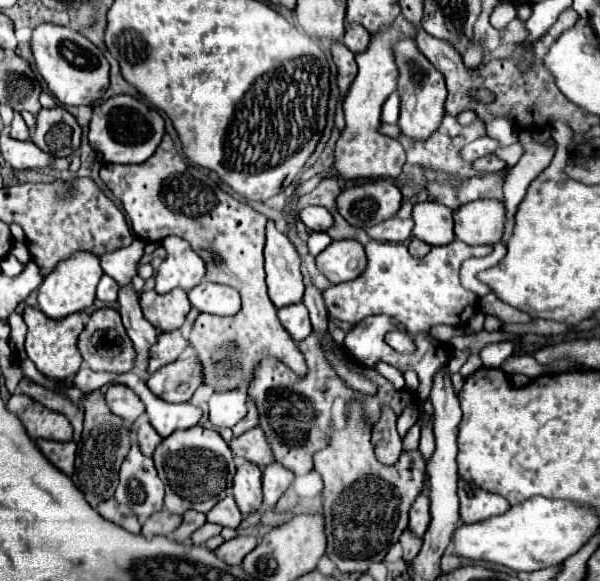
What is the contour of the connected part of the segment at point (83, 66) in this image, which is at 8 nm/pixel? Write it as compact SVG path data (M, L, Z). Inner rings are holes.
M54 23L38 25L32 35L32 53L38 73L44 77L50 93L58 99L58 103L66 107L92 105L106 93L110 85L108 79L110 65L104 53L90 39L72 31L70 27L62 27Z

